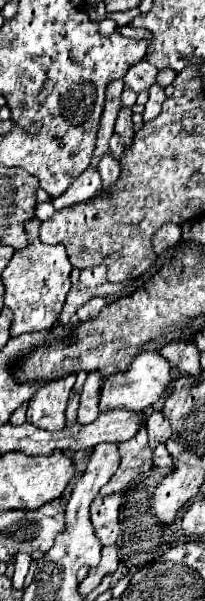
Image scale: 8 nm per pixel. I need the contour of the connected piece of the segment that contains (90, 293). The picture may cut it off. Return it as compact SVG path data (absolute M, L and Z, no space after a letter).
M90 268L80 272L78 284L74 284L68 292L68 298L64 302L64 308L58 316L60 324L68 324L70 318L76 314L76 310L94 296L122 296L124 292L130 292L130 286L136 286L136 280L128 280L124 284L108 284L106 282L106 270L102 268Z

